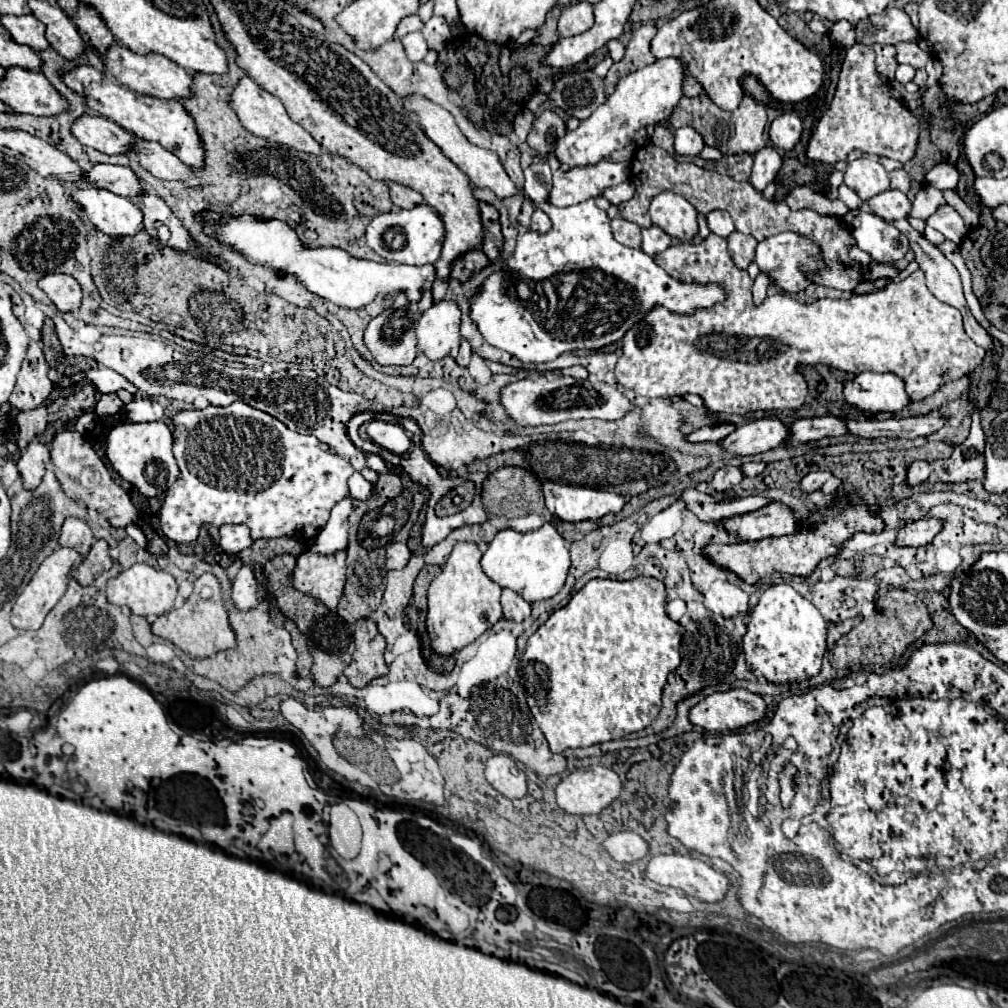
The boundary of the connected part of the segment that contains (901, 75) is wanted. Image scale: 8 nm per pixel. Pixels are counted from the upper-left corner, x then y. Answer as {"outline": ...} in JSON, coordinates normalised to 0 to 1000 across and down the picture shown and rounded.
{"outline":[[[892,63],[890,65],[890,71],[888,71],[888,79],[894,81],[894,83],[900,83],[908,77],[908,67],[906,65],[898,65],[898,63]]]}

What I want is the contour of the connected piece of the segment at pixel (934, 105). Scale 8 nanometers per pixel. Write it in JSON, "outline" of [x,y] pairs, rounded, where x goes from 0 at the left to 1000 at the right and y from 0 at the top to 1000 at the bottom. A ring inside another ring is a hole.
{"outline":[[[930,83],[916,91],[916,109],[924,129],[924,139],[934,149],[936,157],[947,163],[953,153],[955,133],[963,127],[965,117],[973,113],[969,103],[943,101]]]}

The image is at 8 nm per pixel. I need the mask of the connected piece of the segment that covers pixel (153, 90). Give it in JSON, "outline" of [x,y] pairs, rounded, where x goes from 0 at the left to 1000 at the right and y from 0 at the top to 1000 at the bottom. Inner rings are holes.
{"outline":[[[112,44],[104,54],[98,54],[108,73],[112,73],[120,83],[128,85],[138,93],[146,93],[158,99],[176,99],[176,97],[189,97],[191,91],[191,75],[184,67],[176,65],[172,60],[156,54],[140,56],[124,48],[124,44]]]}

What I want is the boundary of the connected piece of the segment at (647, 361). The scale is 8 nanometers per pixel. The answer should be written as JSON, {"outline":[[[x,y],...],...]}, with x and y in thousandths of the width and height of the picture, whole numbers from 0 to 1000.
{"outline":[[[703,232],[697,238],[689,238],[689,240],[674,240],[670,244],[664,244],[660,250],[652,252],[652,262],[656,266],[660,266],[664,270],[664,274],[668,274],[670,278],[678,280],[678,282],[711,282],[721,290],[721,296],[705,306],[691,306],[686,312],[670,312],[658,304],[648,304],[646,310],[642,310],[638,313],[638,317],[630,319],[628,325],[622,327],[622,331],[618,333],[618,353],[612,357],[612,365],[610,365],[610,375],[616,383],[630,387],[636,393],[644,393],[644,395],[670,395],[670,393],[680,393],[680,391],[691,391],[699,397],[699,401],[707,407],[707,409],[717,409],[717,411],[741,411],[741,409],[751,409],[751,407],[787,407],[793,405],[799,400],[802,392],[802,384],[799,375],[793,371],[791,363],[793,361],[824,361],[836,369],[844,369],[844,371],[854,371],[858,367],[864,369],[886,369],[890,373],[894,373],[900,381],[900,391],[904,397],[914,397],[918,393],[924,393],[936,379],[951,375],[963,367],[967,367],[973,357],[975,357],[975,347],[969,341],[963,341],[963,335],[957,331],[955,327],[955,317],[953,317],[953,310],[941,302],[936,302],[934,298],[930,298],[920,282],[918,282],[918,272],[914,268],[908,268],[904,274],[900,274],[894,280],[882,280],[878,286],[862,290],[862,292],[846,292],[842,298],[826,298],[826,296],[814,296],[809,298],[805,302],[793,302],[791,298],[787,298],[783,292],[773,290],[769,294],[761,294],[757,298],[757,302],[749,302],[747,300],[747,278],[743,274],[741,268],[733,268],[727,258],[725,252],[721,248],[721,238],[711,234],[711,232]]]}

